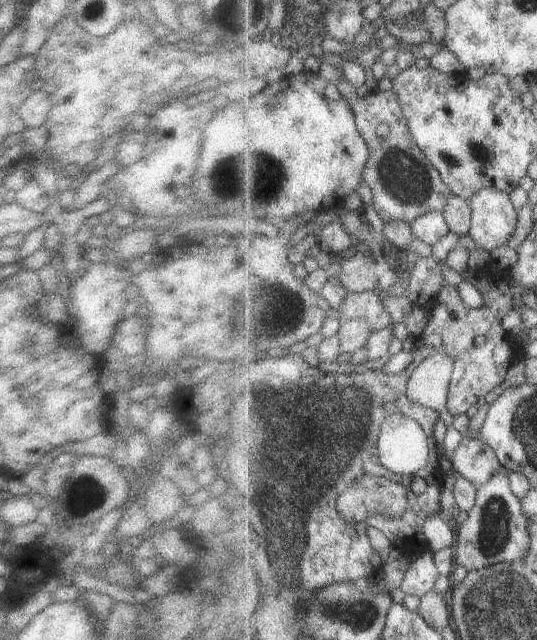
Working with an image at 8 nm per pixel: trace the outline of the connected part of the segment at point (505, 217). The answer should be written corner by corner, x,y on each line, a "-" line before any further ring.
488,187
469,199
472,207
468,232
476,247
490,251
505,245
515,234
519,211
514,208
507,192

